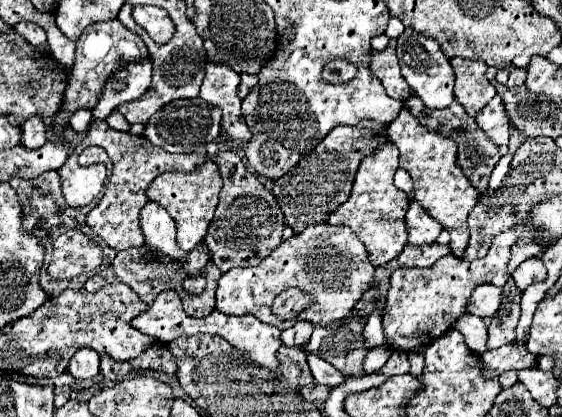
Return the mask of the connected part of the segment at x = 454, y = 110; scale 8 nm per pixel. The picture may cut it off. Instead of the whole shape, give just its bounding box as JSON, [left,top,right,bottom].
[404,93,500,193]

